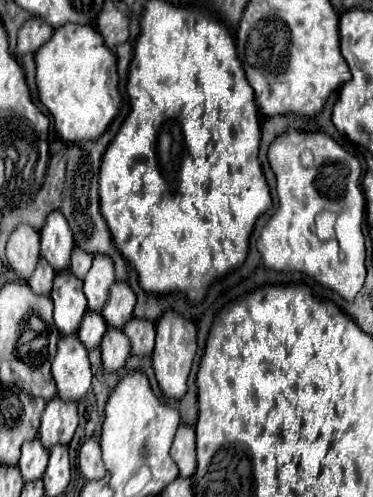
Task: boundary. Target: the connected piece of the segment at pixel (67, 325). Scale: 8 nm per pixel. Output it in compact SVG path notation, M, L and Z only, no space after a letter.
M60 271L54 279L52 289L54 301L54 323L62 335L72 335L78 331L80 321L86 313L86 295L82 291L82 281L70 271Z

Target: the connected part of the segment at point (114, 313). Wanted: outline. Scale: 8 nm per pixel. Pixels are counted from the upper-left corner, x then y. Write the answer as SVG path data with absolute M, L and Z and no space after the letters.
M114 283L110 297L102 307L102 317L106 319L106 323L110 327L122 329L124 323L128 323L128 319L132 319L134 303L136 303L136 295L128 287L128 283Z

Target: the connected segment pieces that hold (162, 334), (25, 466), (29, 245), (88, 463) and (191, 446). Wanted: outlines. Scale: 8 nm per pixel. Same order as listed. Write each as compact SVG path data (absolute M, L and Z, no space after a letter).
M166 311L156 321L156 347L152 353L152 367L158 379L158 385L166 397L182 399L188 391L188 375L192 367L192 359L196 355L196 325L178 315L176 311Z
M40 439L24 443L20 463L18 463L18 467L22 471L22 477L26 481L42 479L42 475L46 471L46 465L48 465L48 449L42 447Z
M18 225L8 239L6 257L10 267L22 275L24 281L28 281L40 259L40 233L30 225Z
M96 439L84 441L80 449L80 471L84 473L86 479L102 479L106 477L106 467L102 463L100 455L100 443Z
M180 425L172 441L170 455L180 469L182 477L192 477L196 471L196 433L190 425Z

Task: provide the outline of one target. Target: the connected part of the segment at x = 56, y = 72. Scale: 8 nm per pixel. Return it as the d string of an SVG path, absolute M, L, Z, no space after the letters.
M66 23L36 53L36 85L42 105L54 117L56 133L68 141L98 139L120 109L118 71L114 53L104 47L100 33L92 25Z

